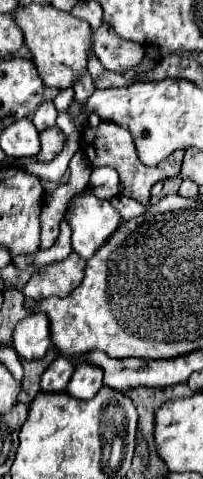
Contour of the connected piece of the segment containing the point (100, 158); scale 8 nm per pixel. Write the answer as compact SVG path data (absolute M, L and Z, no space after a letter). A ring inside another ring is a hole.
M101 121L99 127L89 127L87 125L83 129L83 135L81 135L81 149L83 149L83 153L87 155L87 159L89 159L89 163L93 167L107 165L107 167L117 169L119 179L121 179L121 195L127 195L127 197L139 201L141 205L149 205L151 187L157 181L169 179L169 177L173 177L173 175L177 175L181 171L181 161L183 161L183 153L185 153L185 151L175 151L171 157L163 159L159 165L147 167L147 165L139 163L131 133L127 129L115 125L115 123L109 123L109 121Z

